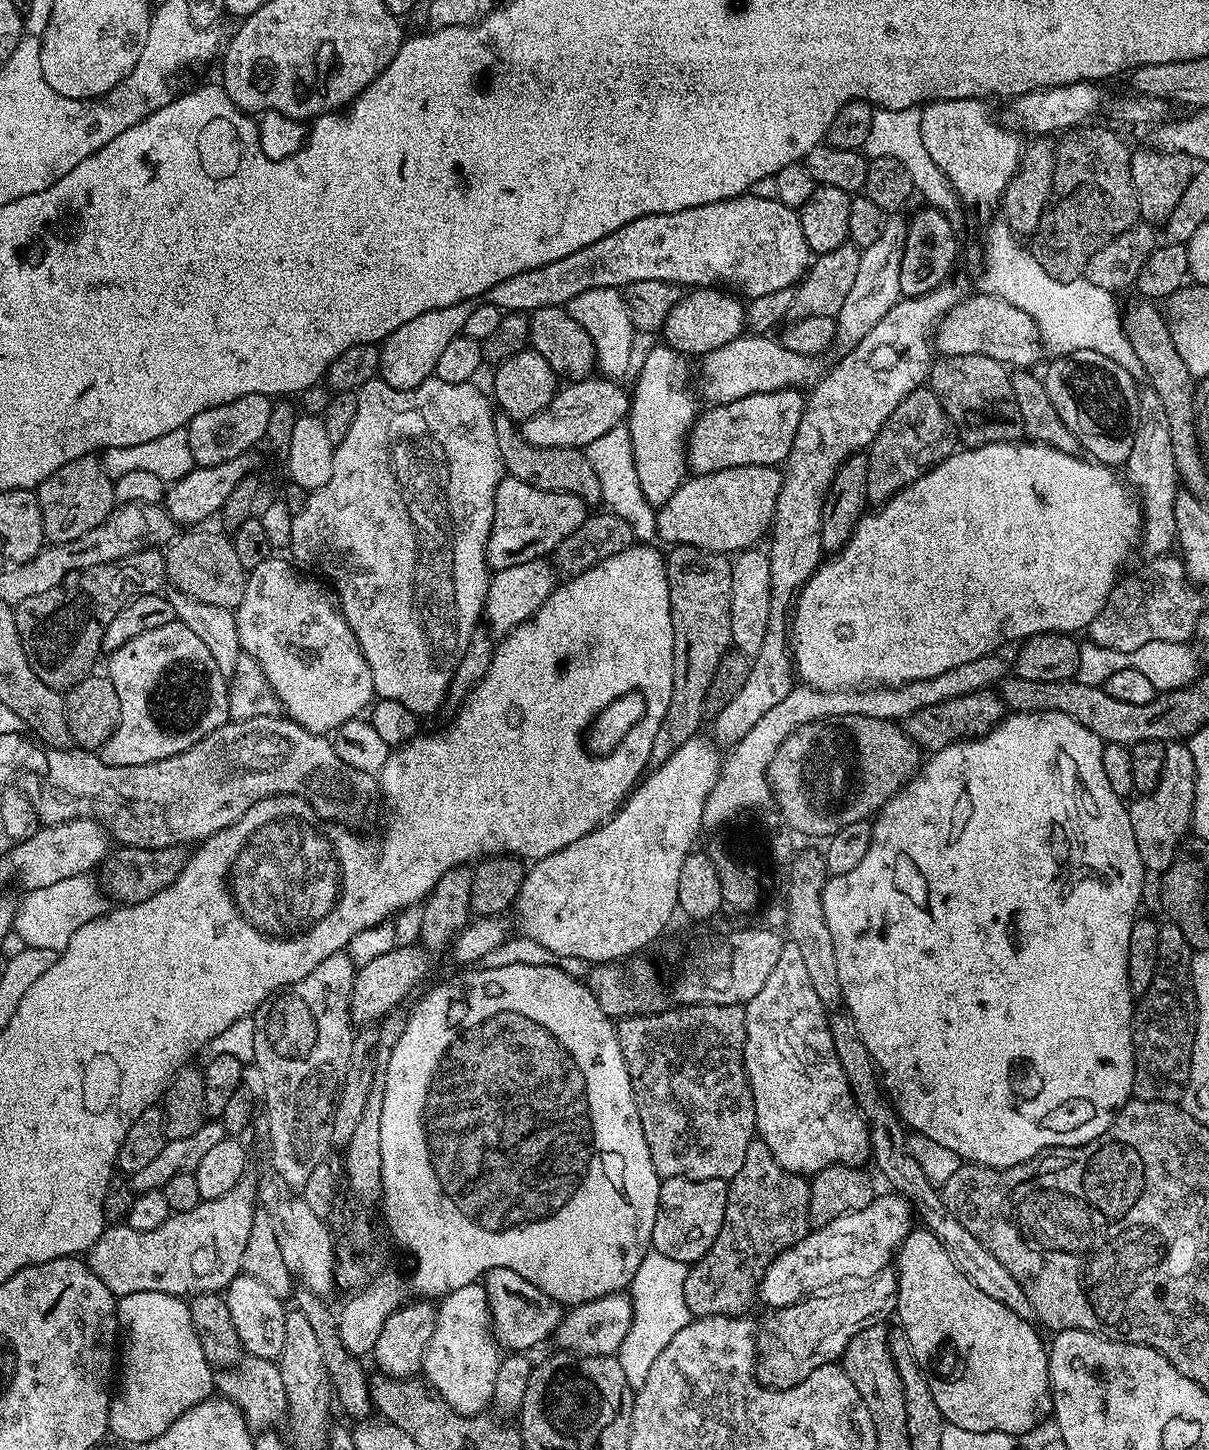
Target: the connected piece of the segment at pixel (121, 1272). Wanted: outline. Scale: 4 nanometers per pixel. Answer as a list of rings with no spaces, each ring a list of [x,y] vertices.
[[[246,1174],[238,1182],[238,1186],[234,1186],[234,1190],[229,1190],[227,1194],[222,1194],[222,1198],[217,1200],[201,1200],[198,1206],[194,1206],[194,1210],[186,1210],[185,1212],[172,1212],[168,1221],[162,1226],[158,1226],[154,1230],[134,1230],[129,1228],[127,1223],[120,1222],[115,1226],[105,1227],[104,1232],[98,1238],[98,1242],[94,1242],[94,1246],[86,1253],[86,1263],[89,1270],[98,1277],[98,1279],[111,1290],[112,1295],[119,1298],[126,1294],[142,1294],[143,1292],[161,1292],[162,1294],[170,1294],[181,1298],[193,1298],[203,1293],[223,1293],[227,1289],[228,1284],[235,1276],[241,1275],[242,1258],[246,1252],[246,1238],[250,1238],[250,1226],[254,1226],[254,1218],[258,1211],[258,1180],[252,1177],[252,1174]]]

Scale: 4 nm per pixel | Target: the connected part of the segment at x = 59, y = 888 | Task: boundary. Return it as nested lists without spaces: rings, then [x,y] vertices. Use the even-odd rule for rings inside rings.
[[[85,874],[62,878],[62,882],[54,882],[54,886],[31,889],[28,897],[19,901],[16,910],[15,939],[20,939],[21,945],[30,948],[41,948],[57,954],[64,952],[70,938],[74,938],[74,930],[82,930],[86,922],[94,922],[94,918],[104,916],[110,910],[110,897],[101,881],[94,877]]]

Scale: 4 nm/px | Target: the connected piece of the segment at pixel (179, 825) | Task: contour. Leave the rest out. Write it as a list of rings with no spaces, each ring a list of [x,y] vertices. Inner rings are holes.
[[[259,716],[249,720],[229,719],[227,724],[218,726],[206,734],[206,738],[182,750],[180,754],[138,766],[112,768],[104,764],[95,751],[79,746],[53,747],[47,753],[48,781],[44,784],[44,793],[35,801],[35,811],[45,825],[61,824],[67,820],[97,820],[117,845],[129,848],[195,845],[207,840],[218,830],[238,822],[238,818],[242,818],[242,814],[246,814],[254,802],[267,797],[262,778],[262,748],[264,740],[270,740],[270,726],[276,726],[279,720],[276,716]]]

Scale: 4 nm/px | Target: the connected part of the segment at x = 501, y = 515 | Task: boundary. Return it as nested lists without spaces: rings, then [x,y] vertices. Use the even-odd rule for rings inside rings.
[[[505,475],[494,494],[494,522],[488,543],[484,545],[489,569],[498,573],[522,562],[547,557],[562,538],[570,538],[582,526],[589,514],[589,505],[574,494],[538,490],[517,476]]]

